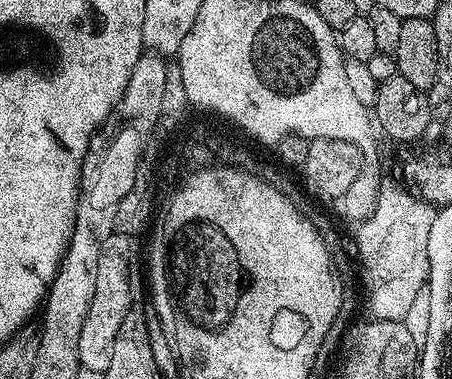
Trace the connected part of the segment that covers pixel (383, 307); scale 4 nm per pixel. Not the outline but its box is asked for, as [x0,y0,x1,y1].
[354,186,436,320]

